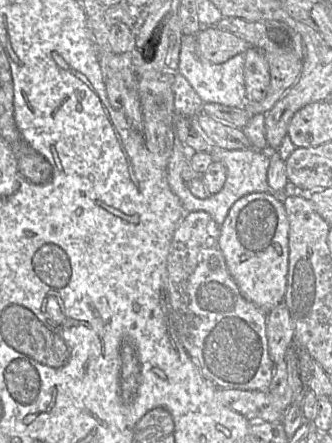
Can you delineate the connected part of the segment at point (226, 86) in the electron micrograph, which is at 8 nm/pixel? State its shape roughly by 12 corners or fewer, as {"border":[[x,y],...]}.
{"border":[[181,38],[178,73],[203,104],[247,102],[244,54],[211,64]]}

